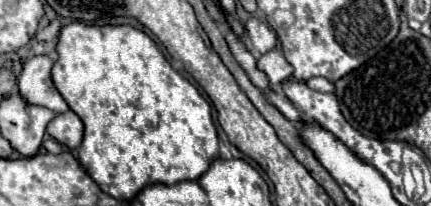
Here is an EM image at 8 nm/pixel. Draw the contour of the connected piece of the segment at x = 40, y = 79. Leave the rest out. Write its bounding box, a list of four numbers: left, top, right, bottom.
[17,55,69,113]

